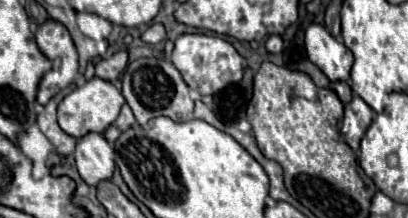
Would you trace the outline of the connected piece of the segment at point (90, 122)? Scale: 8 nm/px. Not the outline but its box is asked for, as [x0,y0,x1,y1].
[58,77,124,139]

